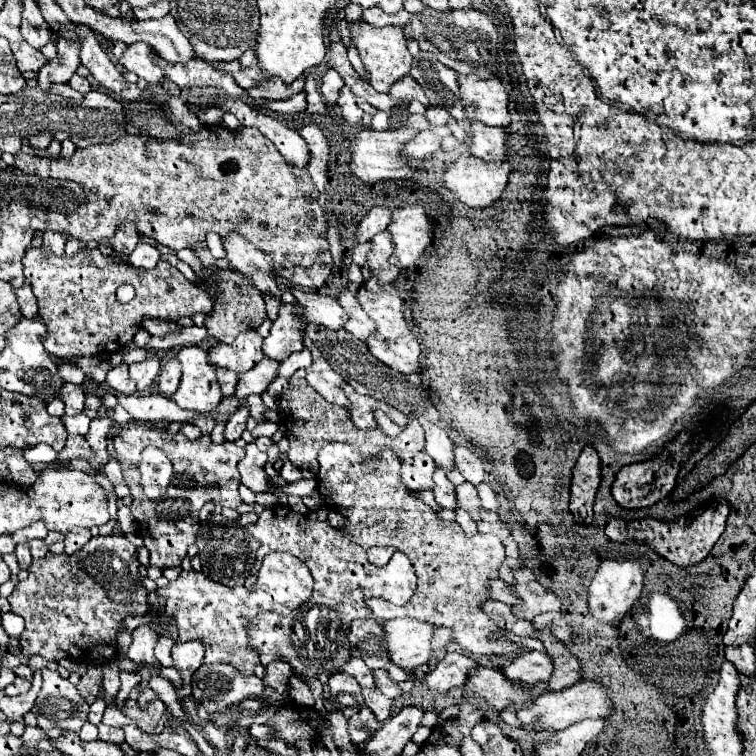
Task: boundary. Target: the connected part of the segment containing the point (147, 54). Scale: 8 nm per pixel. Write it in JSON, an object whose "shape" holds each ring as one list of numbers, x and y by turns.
{"shape":[[133,43,127,45,125,53,119,59,127,71,137,73,147,83,159,83,163,79,163,69,159,69,151,59,151,47,147,43]]}

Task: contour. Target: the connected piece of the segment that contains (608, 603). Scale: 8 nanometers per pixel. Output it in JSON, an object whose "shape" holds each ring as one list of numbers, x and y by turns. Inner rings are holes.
{"shape":[[605,559,605,561,601,561,601,565,595,573,591,593,587,595,589,613,605,623,621,621,629,613,633,603,639,599,641,589,643,589,643,573,641,573,641,565,637,561,633,561,633,559,627,559,627,561]]}

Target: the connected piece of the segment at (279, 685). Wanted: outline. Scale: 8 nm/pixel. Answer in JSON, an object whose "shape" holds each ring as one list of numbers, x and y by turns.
{"shape":[[271,663,265,667,263,683,265,683,265,687,271,687,281,695,287,695,291,675,293,673,291,673,291,667,287,663]]}

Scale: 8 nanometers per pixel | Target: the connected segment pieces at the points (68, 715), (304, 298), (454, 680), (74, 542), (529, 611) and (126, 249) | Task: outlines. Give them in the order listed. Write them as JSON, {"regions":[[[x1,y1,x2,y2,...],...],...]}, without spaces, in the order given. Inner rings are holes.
{"regions":[[[43,669,43,685,31,713,35,713,43,731,59,727,79,733,87,721,89,705,69,679,63,679,57,671]],[[279,283,281,291,291,291,299,305,303,307,303,317,309,323,323,325,327,329,339,329,343,327,343,321,347,321,347,315,335,301,335,297,317,293,317,291,305,291,301,287,285,287,285,283]],[[447,653,427,675,425,687,431,693,445,693,451,687,463,685,467,681,467,669,475,667,477,663,461,653]],[[83,527,71,529,71,533,67,533,67,537,65,537,65,553,67,553,67,555,73,555,73,553,79,551,89,539,91,539,91,531,89,531,89,529,83,529]],[[515,567,513,577,515,583,511,585,511,591,521,599,519,605,513,605,513,613,517,617,531,621,539,613,559,611,559,597,553,591,545,589,541,583,537,583,531,569]],[[131,223,119,225,119,227,115,229,115,233,113,233,113,237,109,239,111,249,113,249,113,251,119,251,119,253,125,253,125,255,129,255,138,243,139,233,137,233,135,225,131,225]]]}

